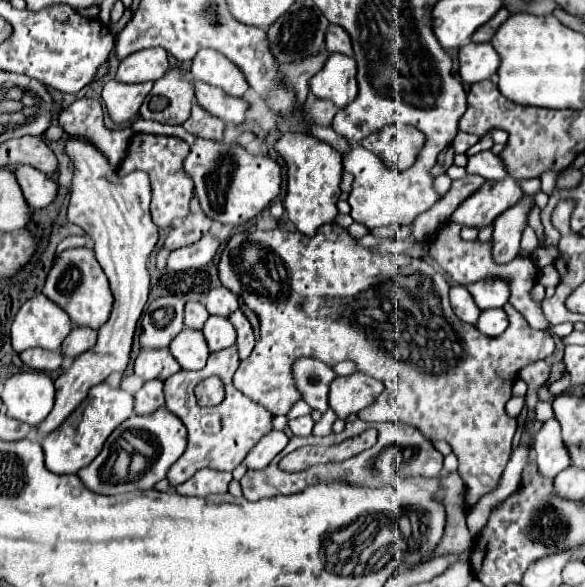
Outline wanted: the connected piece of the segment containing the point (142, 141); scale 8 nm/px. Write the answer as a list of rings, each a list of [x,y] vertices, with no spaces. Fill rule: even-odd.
[[[134,134],[130,138],[124,160],[118,166],[118,174],[126,176],[134,170],[144,170],[150,176],[152,184],[152,220],[159,228],[168,228],[178,220],[188,216],[190,192],[194,194],[192,178],[182,170],[182,162],[188,156],[188,144],[176,136],[158,136],[158,134]]]

